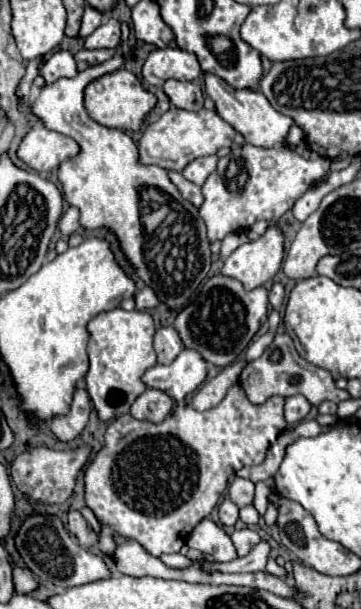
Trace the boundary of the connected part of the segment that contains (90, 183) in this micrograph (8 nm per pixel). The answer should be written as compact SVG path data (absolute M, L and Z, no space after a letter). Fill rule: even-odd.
M115 55L101 65L89 67L89 69L77 73L77 77L71 77L71 79L63 77L61 81L55 81L53 85L45 85L41 89L39 99L35 99L35 103L33 103L33 113L45 123L47 129L53 129L57 133L63 133L63 135L75 139L81 147L81 153L77 157L61 163L61 167L59 167L59 181L63 185L65 201L81 211L79 223L83 229L93 231L99 227L107 227L109 231L113 231L115 237L119 239L121 251L125 253L127 261L135 269L135 275L145 281L147 271L143 271L143 225L139 221L139 217L141 217L139 215L139 193L143 187L155 187L159 191L171 195L195 219L195 229L197 229L197 239L199 239L197 243L199 243L199 253L203 259L203 277L205 277L207 269L211 267L211 243L207 239L207 229L205 229L197 209L181 197L177 187L169 181L165 169L139 163L137 145L125 131L109 129L109 127L95 123L87 115L87 109L83 105L85 87L91 81L125 67L125 61L127 61L125 55Z

